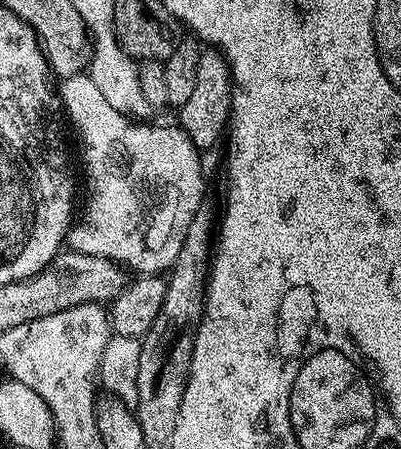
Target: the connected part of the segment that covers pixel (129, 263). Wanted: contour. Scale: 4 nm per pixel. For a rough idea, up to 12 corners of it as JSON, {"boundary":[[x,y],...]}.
{"boundary":[[61,78],[90,194],[73,252],[173,265],[206,177],[177,124]]}

